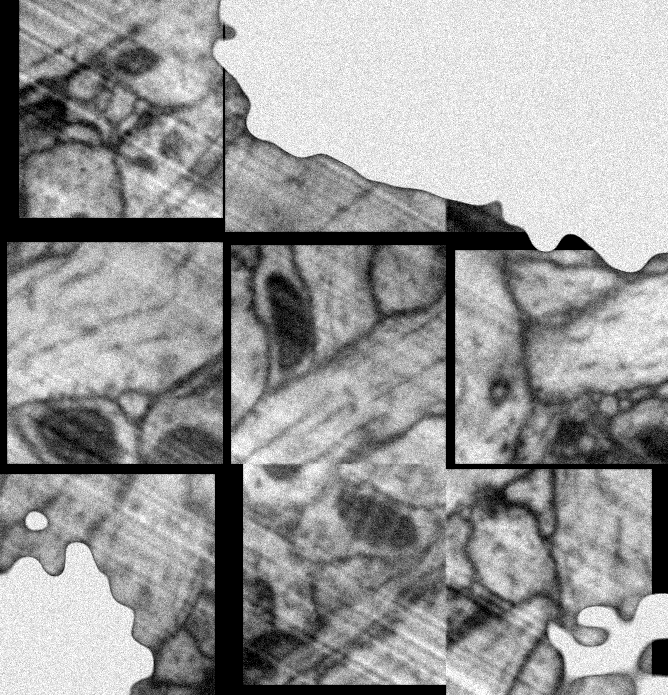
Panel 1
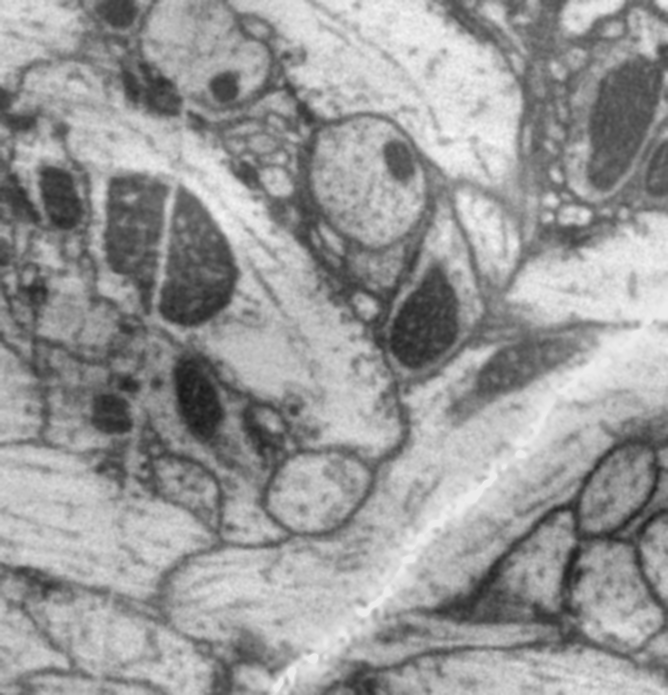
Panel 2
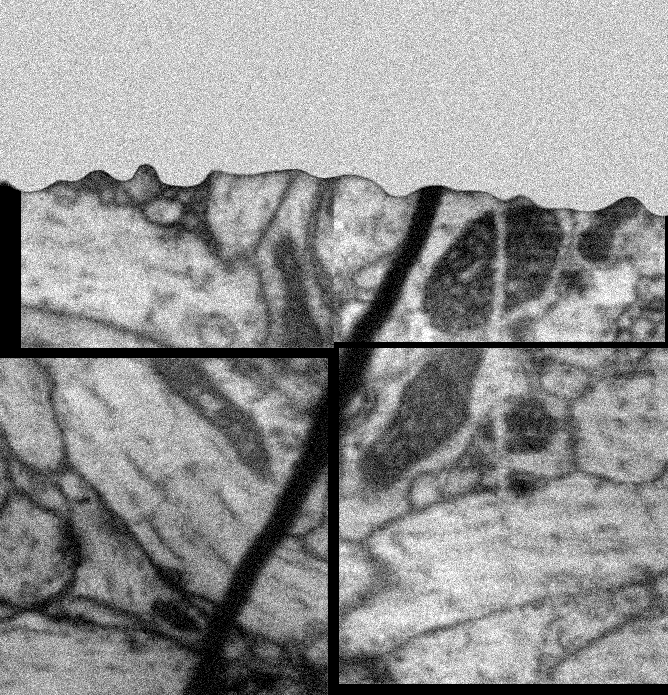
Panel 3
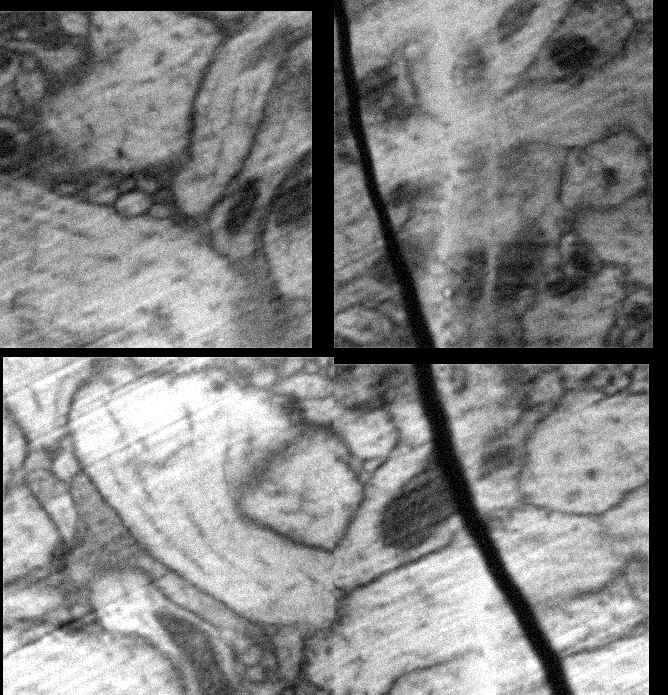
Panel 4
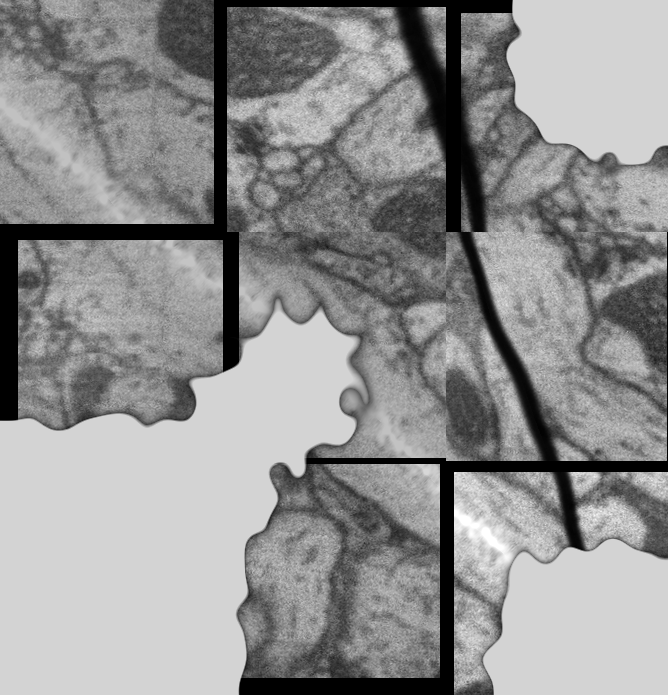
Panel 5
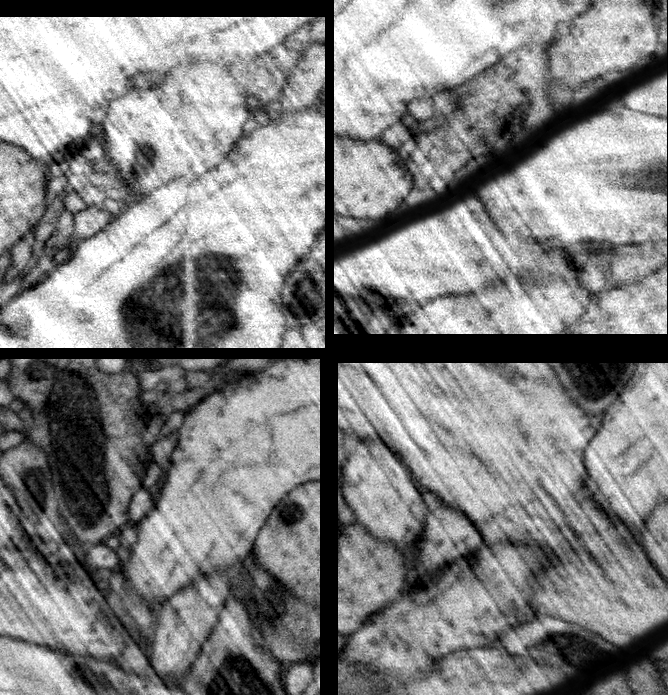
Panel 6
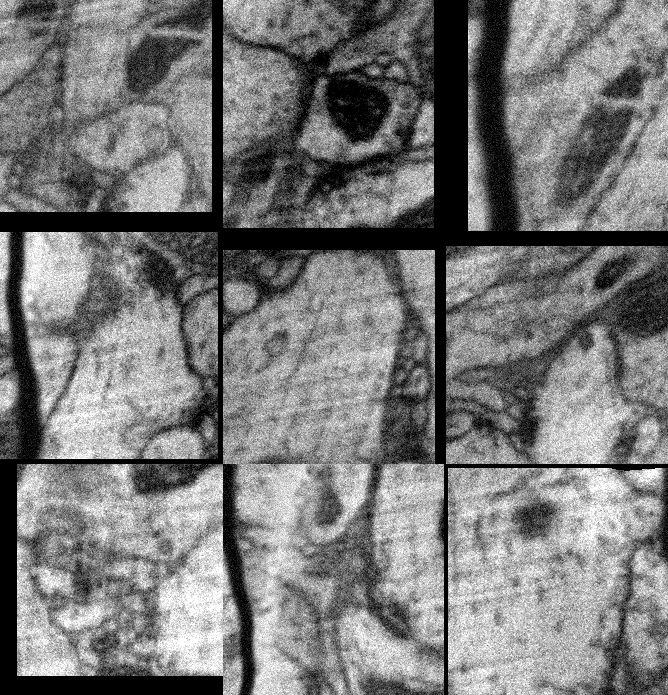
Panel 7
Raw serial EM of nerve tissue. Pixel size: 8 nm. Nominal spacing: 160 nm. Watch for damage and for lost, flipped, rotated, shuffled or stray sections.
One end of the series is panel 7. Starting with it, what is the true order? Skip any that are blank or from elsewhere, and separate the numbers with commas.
7, 4, 3, 2, 6, 1, 5

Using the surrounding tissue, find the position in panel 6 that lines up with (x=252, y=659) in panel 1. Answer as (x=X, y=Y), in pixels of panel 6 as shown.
(x=433, y=165)

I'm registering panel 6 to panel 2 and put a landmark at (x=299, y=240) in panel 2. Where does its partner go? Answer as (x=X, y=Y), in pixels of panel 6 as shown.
(x=52, y=281)

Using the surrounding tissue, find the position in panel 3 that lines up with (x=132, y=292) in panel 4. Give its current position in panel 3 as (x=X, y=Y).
(x=178, y=300)

